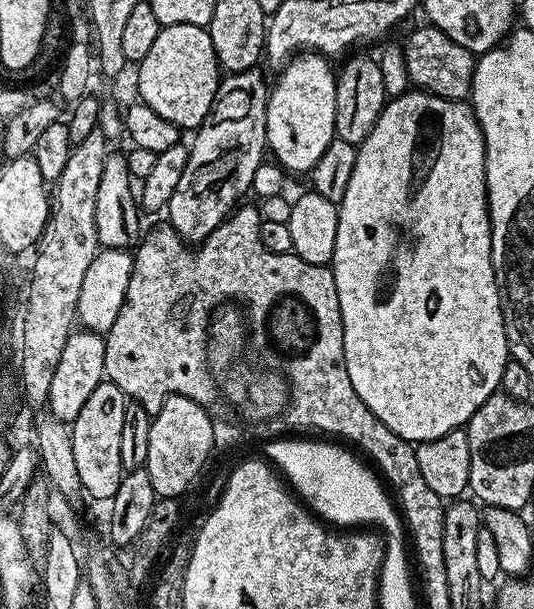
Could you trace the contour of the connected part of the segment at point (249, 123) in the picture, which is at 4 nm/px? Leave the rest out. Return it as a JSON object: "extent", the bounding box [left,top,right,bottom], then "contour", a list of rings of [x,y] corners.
{"extent":[166,68,270,242],"contour":[[[247,68],[245,72],[229,72],[223,77],[216,91],[216,100],[212,103],[212,110],[204,120],[199,128],[195,129],[193,140],[190,140],[190,147],[188,149],[188,161],[182,170],[182,178],[178,178],[178,186],[174,186],[174,194],[170,198],[166,207],[166,220],[171,224],[172,229],[180,235],[181,241],[184,242],[199,242],[205,240],[206,237],[216,229],[223,220],[237,207],[238,202],[245,195],[249,195],[252,183],[254,182],[254,170],[258,170],[260,159],[262,158],[262,150],[268,142],[268,135],[266,134],[266,110],[268,109],[268,93],[270,91],[269,85],[264,85],[264,76],[260,70],[256,68]]]}

